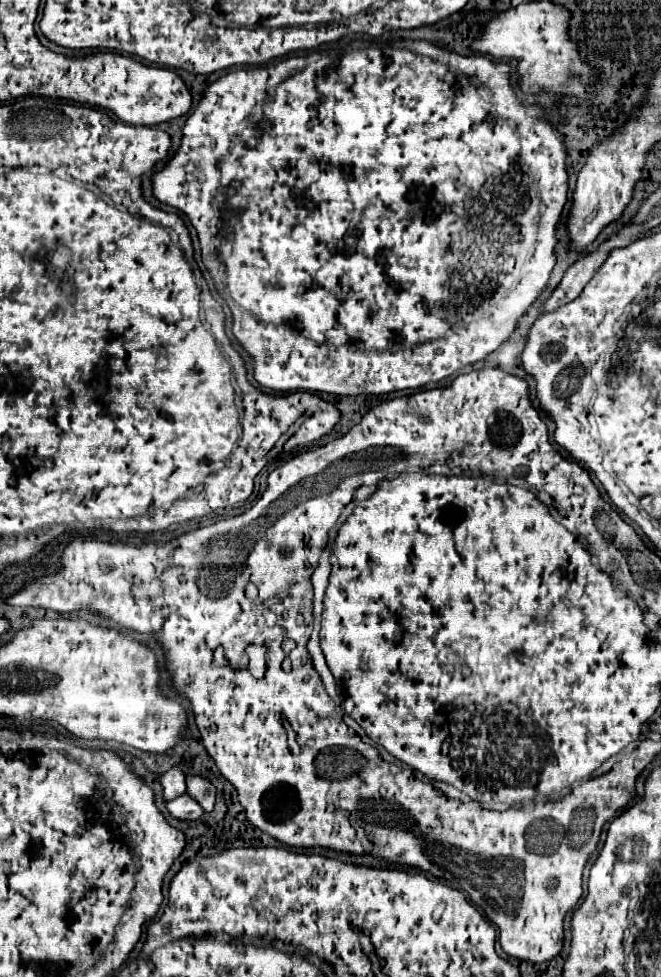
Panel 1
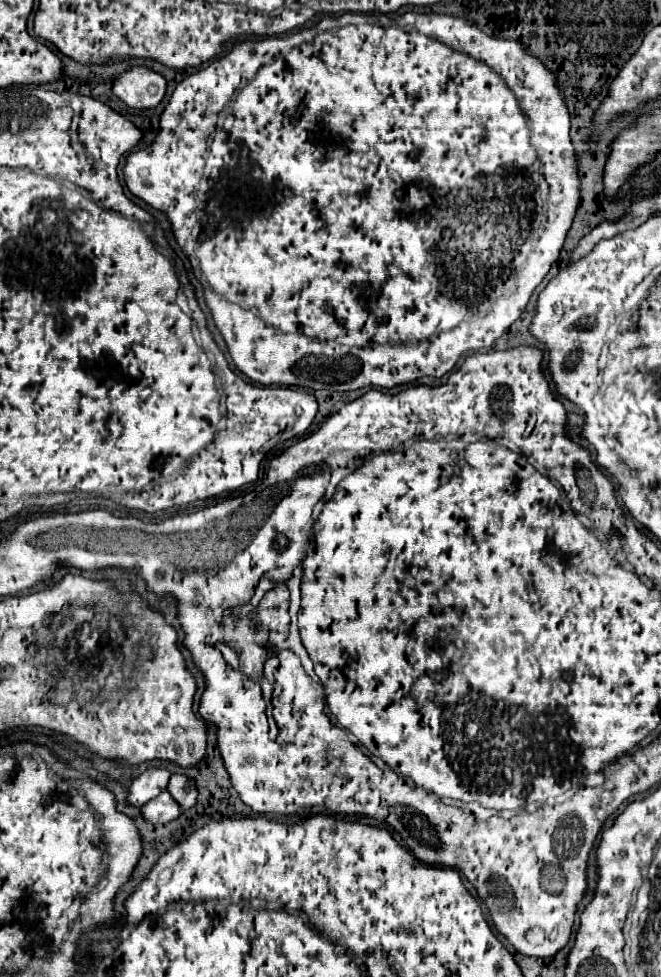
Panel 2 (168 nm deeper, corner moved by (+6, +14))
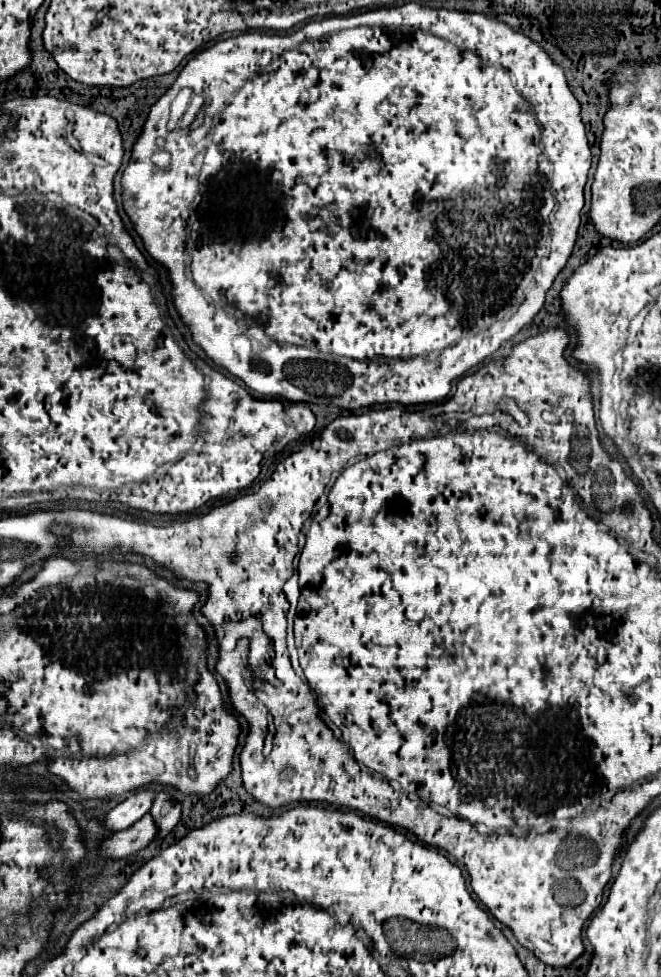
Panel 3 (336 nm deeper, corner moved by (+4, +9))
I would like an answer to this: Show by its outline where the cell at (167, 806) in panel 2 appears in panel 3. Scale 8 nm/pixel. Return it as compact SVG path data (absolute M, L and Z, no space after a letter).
M145 814L133 826L115 832L111 838L107 838L101 848L109 858L127 858L145 848L147 844L151 844L155 838L157 838L157 826L153 822L153 816Z

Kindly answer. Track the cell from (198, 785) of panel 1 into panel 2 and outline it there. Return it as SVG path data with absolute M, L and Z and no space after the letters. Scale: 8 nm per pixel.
M171 775L171 781L167 785L167 791L179 803L179 807L183 811L187 811L187 809L191 809L195 805L197 789L195 789L193 779L189 779L185 775Z

